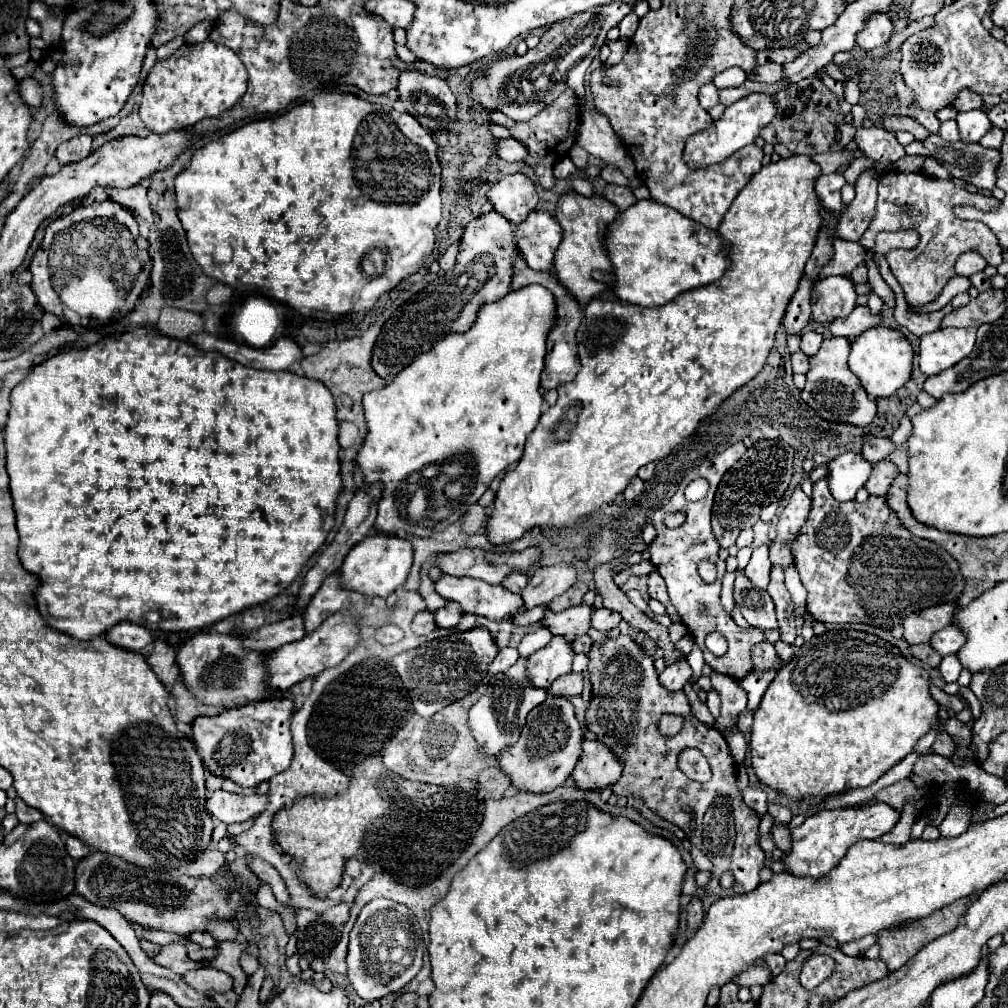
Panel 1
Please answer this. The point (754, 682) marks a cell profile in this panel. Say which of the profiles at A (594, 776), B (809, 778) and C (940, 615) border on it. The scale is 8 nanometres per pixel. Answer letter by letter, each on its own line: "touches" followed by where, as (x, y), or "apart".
A: apart
B: touches (765, 689)
C: apart

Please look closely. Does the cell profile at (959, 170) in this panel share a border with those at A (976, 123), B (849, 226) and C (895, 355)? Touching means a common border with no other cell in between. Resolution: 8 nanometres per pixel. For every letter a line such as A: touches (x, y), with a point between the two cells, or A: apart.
A: touches (968, 142)
B: apart
C: apart

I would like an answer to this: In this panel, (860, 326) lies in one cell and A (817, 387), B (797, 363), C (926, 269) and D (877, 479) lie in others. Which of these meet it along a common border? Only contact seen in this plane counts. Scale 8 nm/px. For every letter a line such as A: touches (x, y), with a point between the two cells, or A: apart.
A: touches (843, 336)
B: apart
C: apart
D: apart

